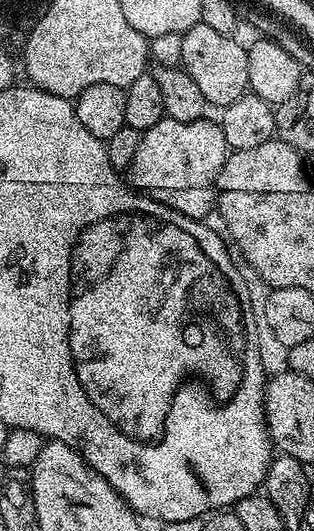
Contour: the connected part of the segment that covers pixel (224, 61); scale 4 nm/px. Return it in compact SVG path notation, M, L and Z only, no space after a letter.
M199 21L184 31L182 40L182 60L180 66L198 84L198 92L206 96L209 104L223 108L234 104L238 96L249 93L248 89L248 52L245 43L235 42L230 34L223 34L210 28L210 24Z

